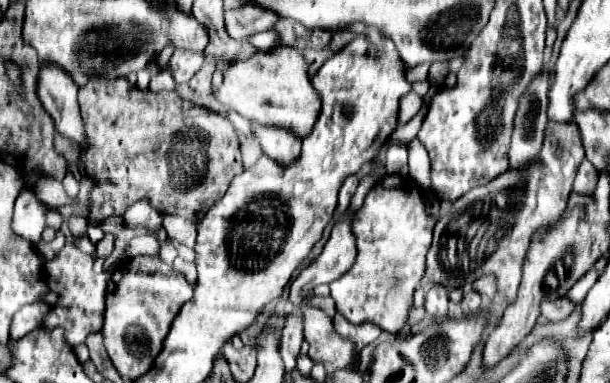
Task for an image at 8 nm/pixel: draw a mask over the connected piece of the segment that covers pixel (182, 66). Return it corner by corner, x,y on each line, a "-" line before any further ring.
174,51
174,55
168,61
168,69
174,77
174,81
186,83
190,77
202,67
204,63
204,53
190,53
190,51

